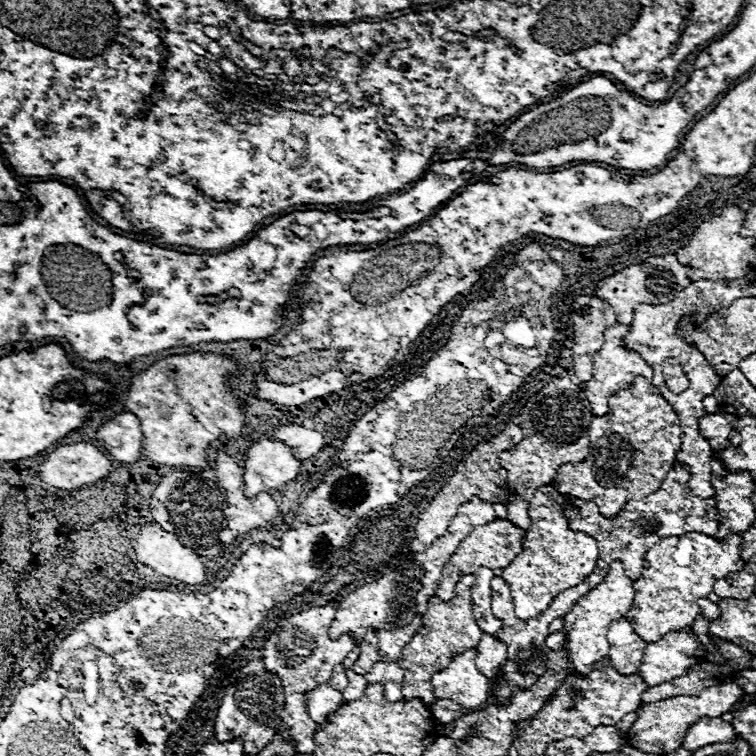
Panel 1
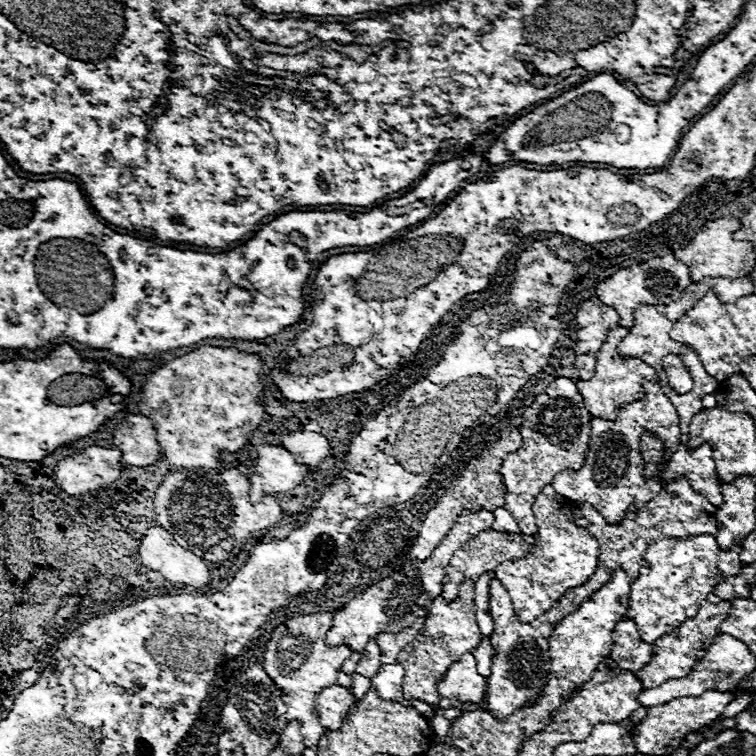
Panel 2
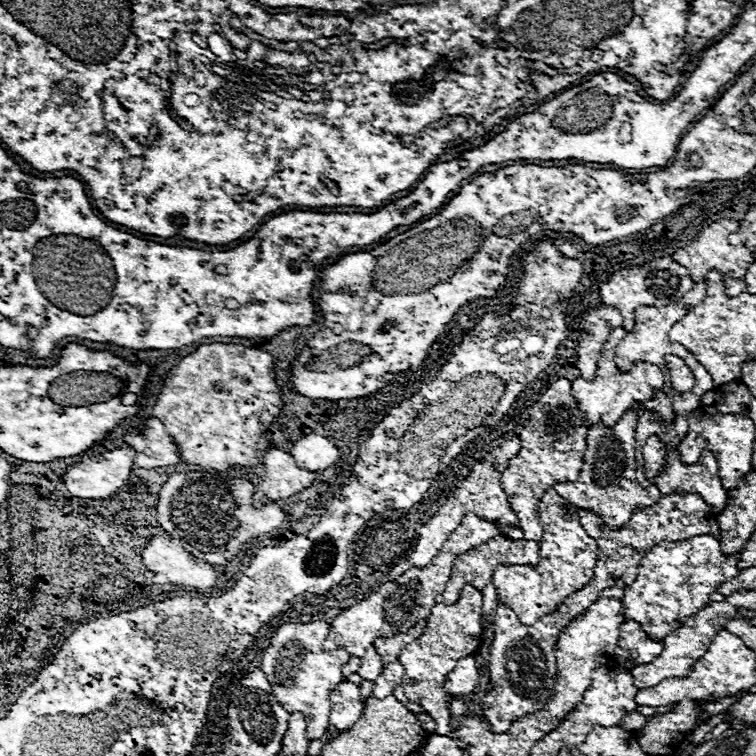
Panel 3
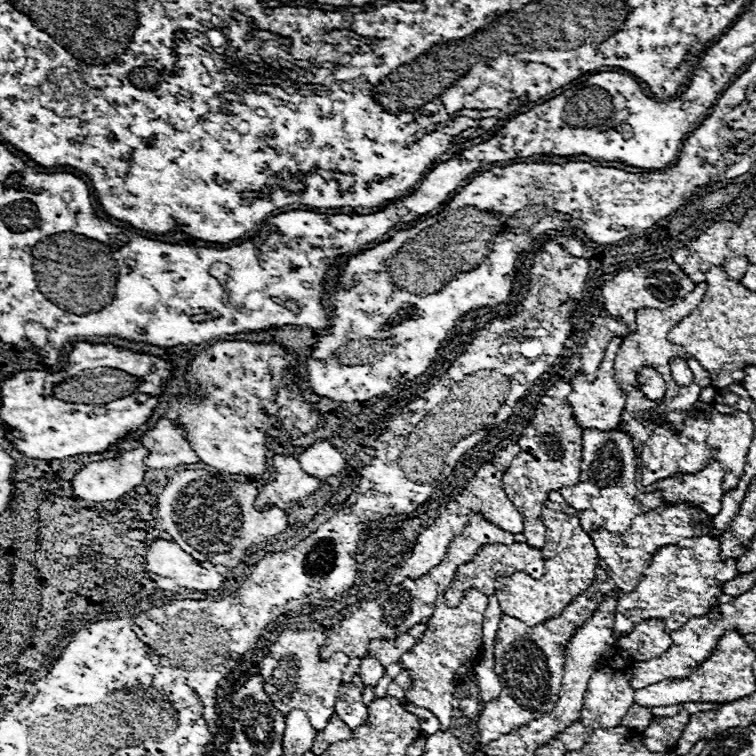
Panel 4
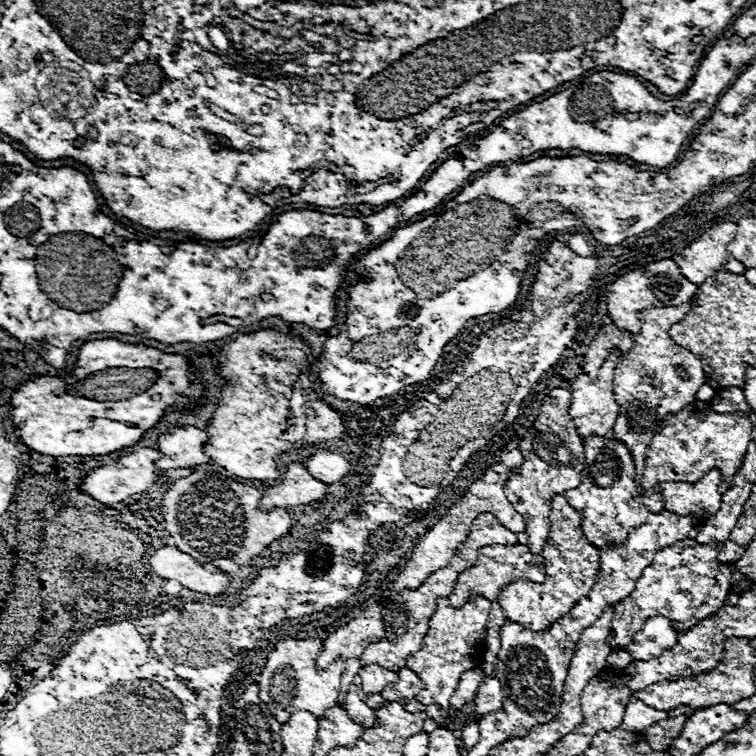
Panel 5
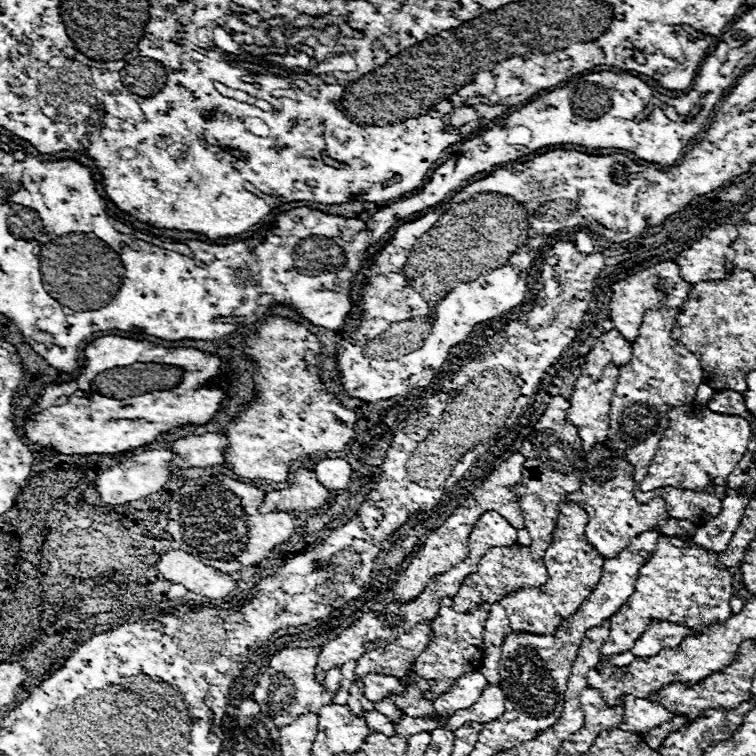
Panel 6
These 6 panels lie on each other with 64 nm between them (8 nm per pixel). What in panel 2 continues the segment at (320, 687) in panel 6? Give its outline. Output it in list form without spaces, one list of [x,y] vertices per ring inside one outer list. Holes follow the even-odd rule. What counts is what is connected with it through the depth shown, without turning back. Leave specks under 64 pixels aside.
[[[316,612],[316,614],[290,618],[272,632],[272,638],[268,640],[266,650],[264,650],[262,666],[282,692],[282,700],[288,708],[286,720],[302,722],[302,736],[304,736],[306,748],[316,746],[320,736],[326,730],[314,716],[314,696],[322,688],[336,684],[336,674],[338,674],[340,666],[352,654],[352,650],[344,644],[340,644],[340,646],[326,644],[326,632],[330,630],[330,626],[332,626],[330,612]]]

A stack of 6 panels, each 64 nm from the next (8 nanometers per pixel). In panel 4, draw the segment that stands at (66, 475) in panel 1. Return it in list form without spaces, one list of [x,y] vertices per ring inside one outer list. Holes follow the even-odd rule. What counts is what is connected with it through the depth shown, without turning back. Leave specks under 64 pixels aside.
[[[136,448],[136,450],[130,450],[130,452],[120,452],[118,458],[110,458],[110,460],[86,464],[72,478],[72,490],[74,490],[74,494],[80,496],[80,498],[84,498],[84,500],[94,500],[94,502],[118,500],[120,496],[124,496],[126,492],[130,492],[132,488],[136,488],[136,486],[142,484],[144,472],[148,470],[144,466],[144,462],[142,462],[146,454],[148,452],[144,448]]]

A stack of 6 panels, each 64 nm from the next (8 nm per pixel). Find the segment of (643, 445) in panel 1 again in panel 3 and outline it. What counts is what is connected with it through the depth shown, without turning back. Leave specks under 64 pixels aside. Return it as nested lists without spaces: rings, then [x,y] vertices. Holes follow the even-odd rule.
[[[658,390],[652,400],[642,402],[642,408],[652,410],[662,424],[674,424],[674,410],[672,410],[670,398],[662,390]],[[628,408],[624,412],[624,418],[616,426],[590,426],[588,430],[588,448],[584,452],[584,464],[580,470],[580,476],[576,482],[558,482],[554,490],[568,498],[568,502],[576,508],[586,508],[596,512],[604,524],[608,524],[612,530],[626,526],[632,512],[636,508],[648,508],[660,498],[660,490],[656,486],[642,488],[636,482],[636,450],[634,450],[634,432],[638,426],[638,410]]]

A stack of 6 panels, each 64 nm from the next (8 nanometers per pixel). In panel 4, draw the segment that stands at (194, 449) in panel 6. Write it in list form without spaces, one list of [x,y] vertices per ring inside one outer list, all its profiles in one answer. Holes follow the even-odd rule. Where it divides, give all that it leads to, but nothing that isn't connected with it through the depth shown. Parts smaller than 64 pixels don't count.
[[[160,418],[152,430],[140,436],[140,444],[148,450],[144,464],[148,468],[176,468],[180,464],[196,464],[198,458],[190,450],[188,442],[172,426],[170,420]]]

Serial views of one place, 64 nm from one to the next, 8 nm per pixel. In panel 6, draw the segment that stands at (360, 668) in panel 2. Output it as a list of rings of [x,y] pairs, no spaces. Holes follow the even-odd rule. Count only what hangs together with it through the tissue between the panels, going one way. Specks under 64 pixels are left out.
[[[376,672],[364,676],[364,696],[370,702],[388,696],[388,692],[402,692],[402,682],[388,674],[376,674]]]

